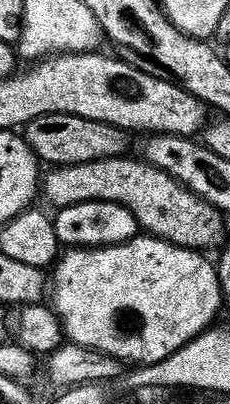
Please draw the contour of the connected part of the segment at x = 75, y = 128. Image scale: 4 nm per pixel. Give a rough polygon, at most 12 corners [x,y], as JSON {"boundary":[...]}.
{"boundary":[[69,113],[34,117],[22,137],[46,165],[124,155],[125,132]]}

